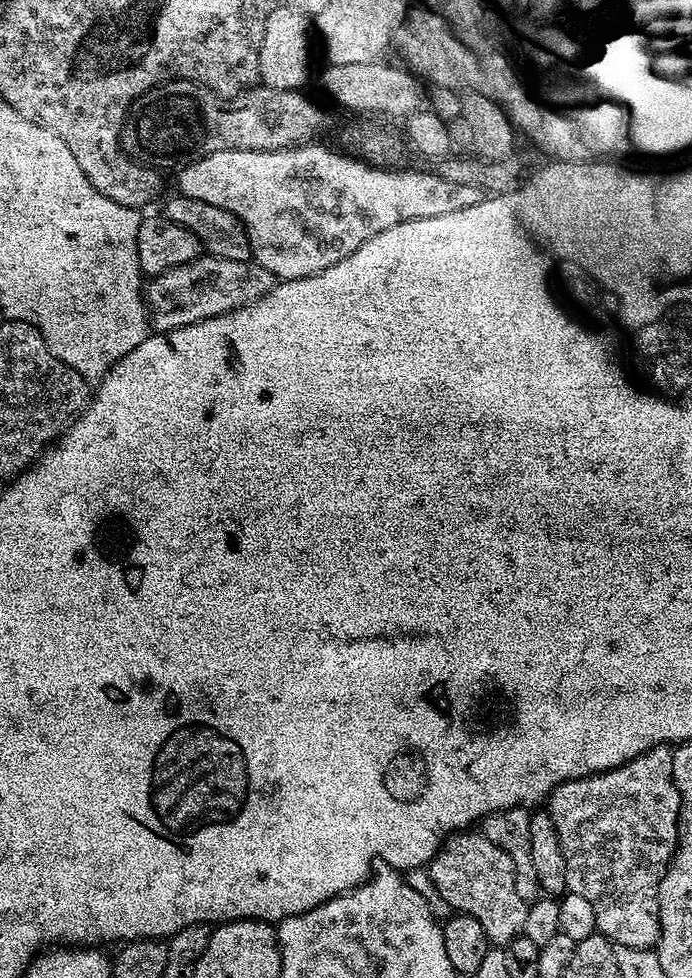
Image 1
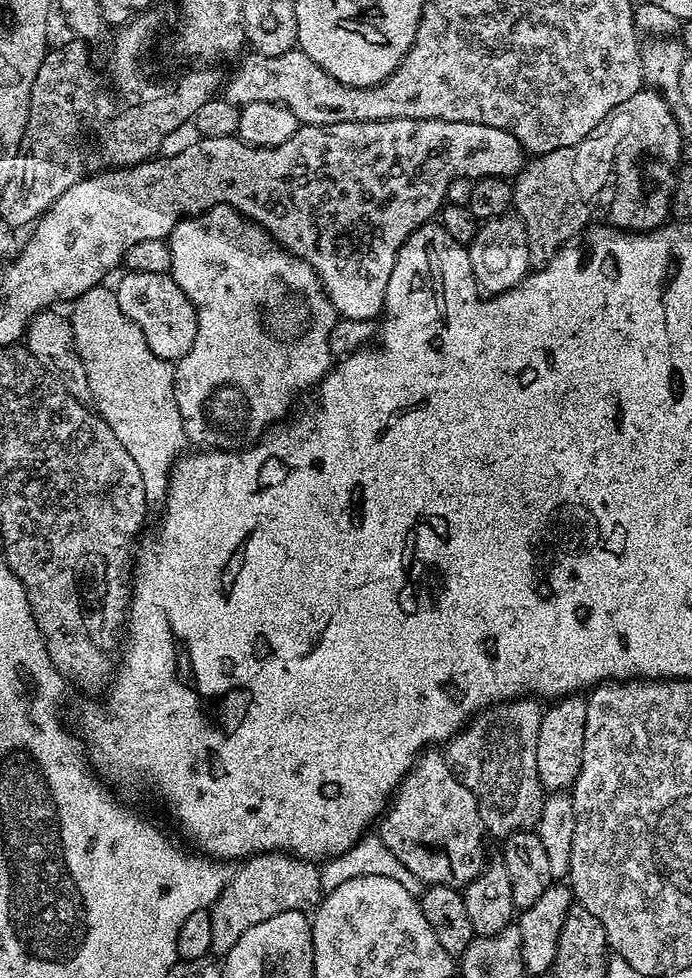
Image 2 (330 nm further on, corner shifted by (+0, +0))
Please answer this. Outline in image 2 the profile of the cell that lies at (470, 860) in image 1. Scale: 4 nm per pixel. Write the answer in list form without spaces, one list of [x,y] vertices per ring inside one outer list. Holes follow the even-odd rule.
[[[428,750],[417,759],[408,771],[399,788],[396,789],[386,811],[378,820],[378,835],[382,842],[386,844],[386,850],[410,870],[410,874],[423,880],[425,885],[445,884],[451,888],[463,889],[474,878],[478,878],[486,867],[484,860],[484,840],[486,833],[484,823],[478,814],[478,802],[466,786],[448,765],[447,759],[440,756],[436,750]]]

